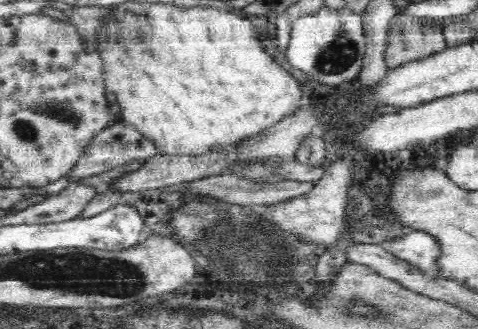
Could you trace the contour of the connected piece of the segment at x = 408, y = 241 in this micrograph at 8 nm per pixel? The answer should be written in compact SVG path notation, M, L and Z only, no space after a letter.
M409 230L407 235L387 240L387 245L383 243L383 246L397 259L419 267L420 271L429 271L437 265L437 257L441 255L439 243L431 235L419 231Z

